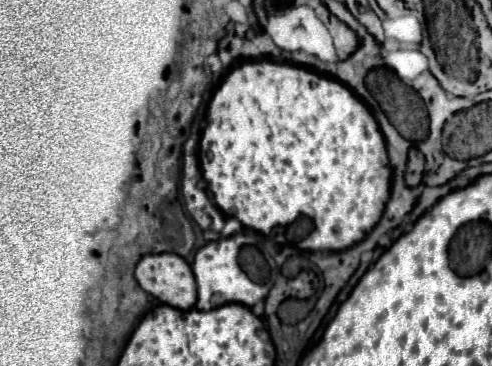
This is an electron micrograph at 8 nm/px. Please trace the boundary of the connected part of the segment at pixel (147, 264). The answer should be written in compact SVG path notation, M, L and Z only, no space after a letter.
M147 254L135 268L139 286L179 310L191 310L197 302L197 288L189 264L177 254Z

